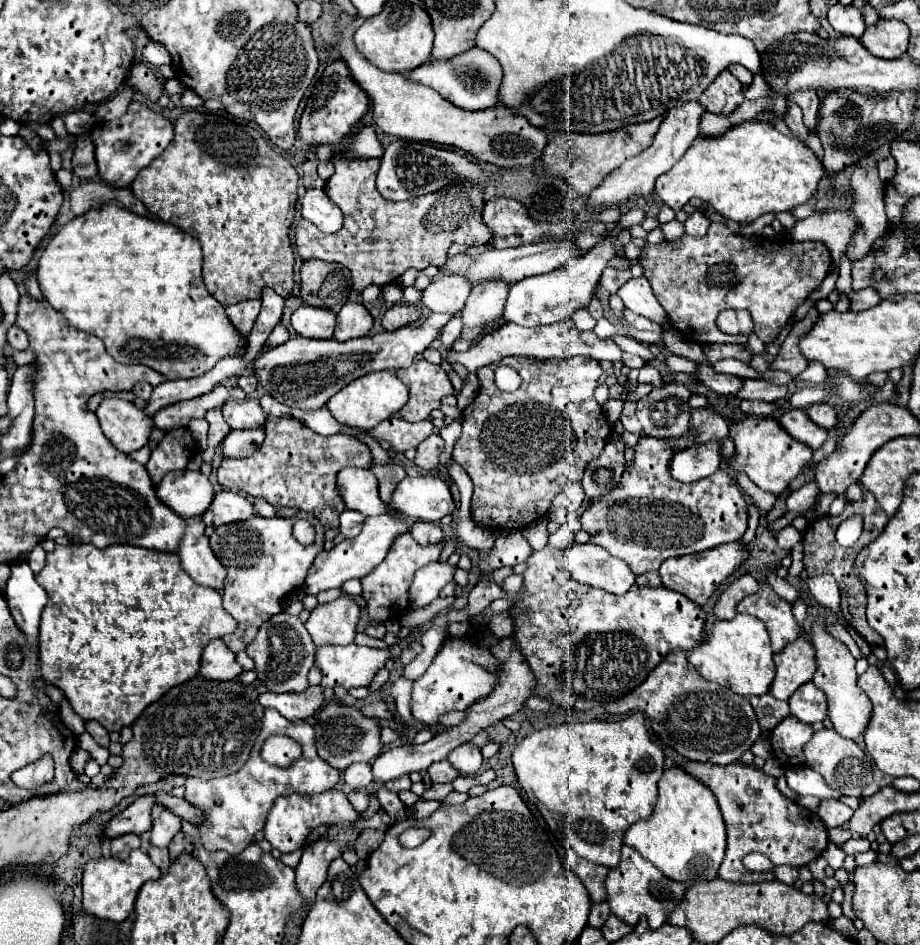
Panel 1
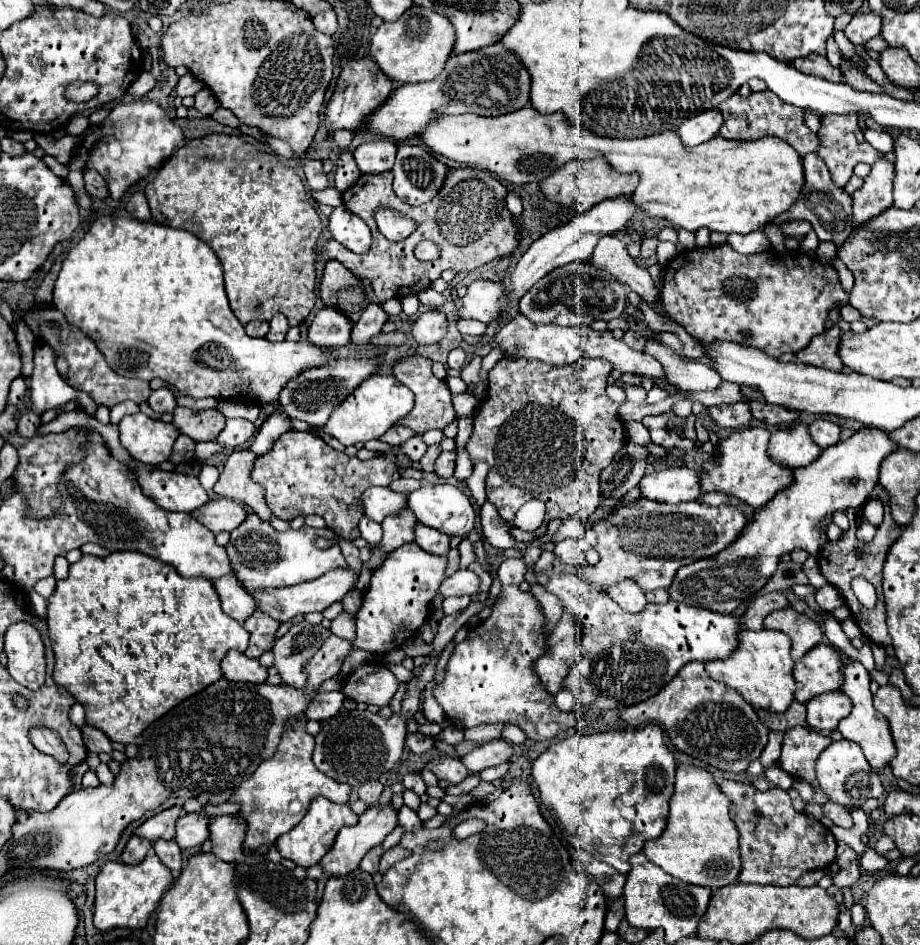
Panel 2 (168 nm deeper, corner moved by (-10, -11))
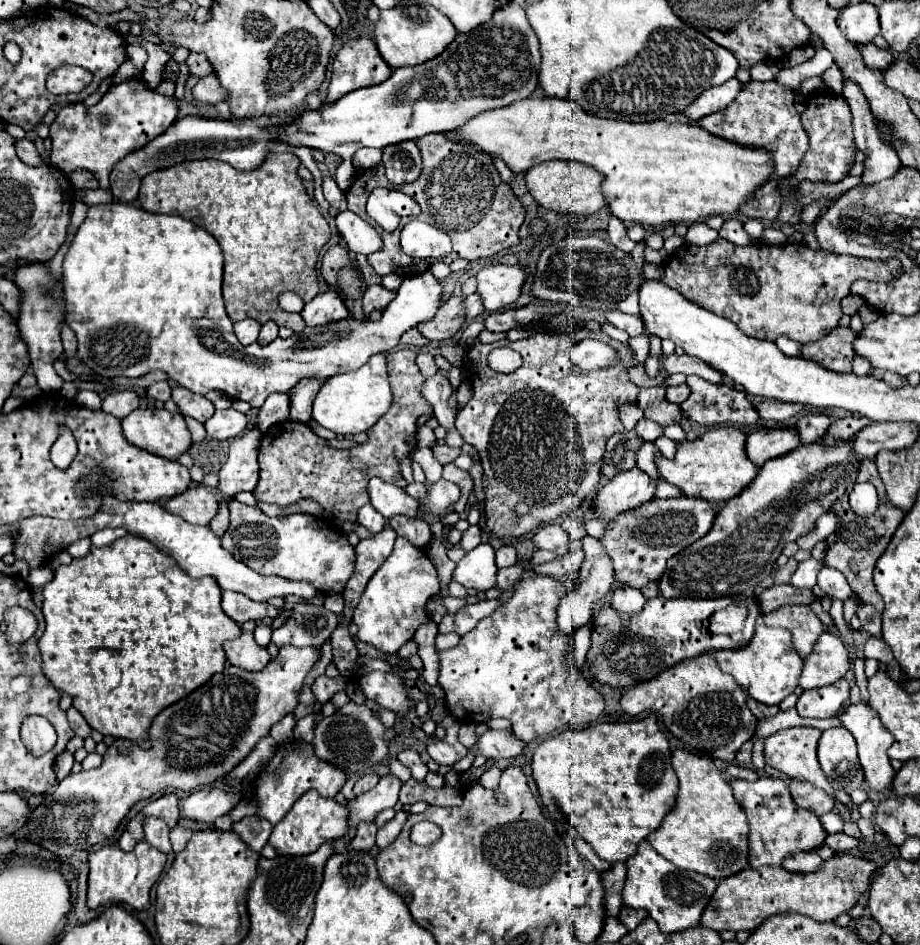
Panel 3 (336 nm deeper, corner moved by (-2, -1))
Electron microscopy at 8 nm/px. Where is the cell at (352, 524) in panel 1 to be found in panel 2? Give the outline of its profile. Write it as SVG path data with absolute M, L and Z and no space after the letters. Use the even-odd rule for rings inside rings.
M368 517L360 519L360 533L362 533L362 539L366 539L370 543L370 547L374 547L382 541L382 527Z

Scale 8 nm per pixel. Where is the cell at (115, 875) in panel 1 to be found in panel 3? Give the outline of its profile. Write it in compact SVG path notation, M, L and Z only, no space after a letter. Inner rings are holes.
M140 841L130 853L124 853L118 845L106 845L98 851L88 853L90 875L88 875L88 909L100 909L108 905L126 905L132 911L144 911L150 907L150 889L160 879L166 855Z

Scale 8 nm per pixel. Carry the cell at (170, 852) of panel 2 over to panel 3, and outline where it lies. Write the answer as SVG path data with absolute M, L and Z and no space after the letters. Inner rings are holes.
M148 817L144 819L144 833L146 833L146 841L156 847L158 851L162 853L170 853L172 851L172 845L168 841L168 825L156 817Z

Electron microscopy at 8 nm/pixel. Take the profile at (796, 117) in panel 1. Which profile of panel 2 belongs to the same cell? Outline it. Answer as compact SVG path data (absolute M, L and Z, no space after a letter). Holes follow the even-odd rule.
M816 153L804 157L802 163L804 163L804 187L800 191L800 197L796 199L796 203L790 209L786 209L784 213L774 217L772 223L782 225L786 221L804 219L804 221L812 223L820 241L832 241L832 243L844 241L852 233L852 227L854 227L854 223L852 223L852 197L844 189L832 185L828 167L820 161L820 157Z

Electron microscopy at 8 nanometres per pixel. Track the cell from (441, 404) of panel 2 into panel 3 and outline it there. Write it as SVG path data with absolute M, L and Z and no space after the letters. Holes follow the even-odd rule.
M400 349L386 355L388 379L394 391L394 403L370 429L366 443L354 449L334 449L326 439L320 439L308 425L282 421L270 427L258 449L260 481L252 491L262 503L274 503L278 507L290 507L300 499L316 501L326 513L338 521L356 523L356 513L368 503L366 483L372 477L380 477L386 483L406 487L406 481L398 469L398 461L408 457L416 447L416 419L432 413L432 405L422 397L424 375L416 367L416 351Z

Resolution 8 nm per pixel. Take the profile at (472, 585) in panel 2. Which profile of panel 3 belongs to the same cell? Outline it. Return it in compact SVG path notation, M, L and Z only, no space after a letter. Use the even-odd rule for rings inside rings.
M480 543L476 549L466 553L462 561L458 561L452 573L452 581L458 581L466 589L486 591L496 585L496 571L492 545Z

